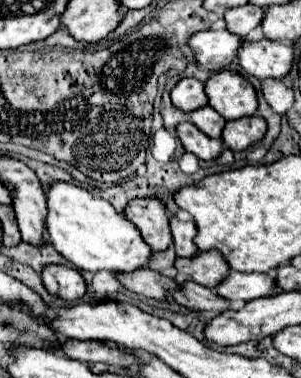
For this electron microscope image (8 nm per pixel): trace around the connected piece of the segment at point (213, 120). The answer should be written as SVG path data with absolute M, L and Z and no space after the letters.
M201 107L201 109L195 109L191 113L191 121L209 137L221 137L223 133L223 127L225 127L225 119L213 109L213 107Z

